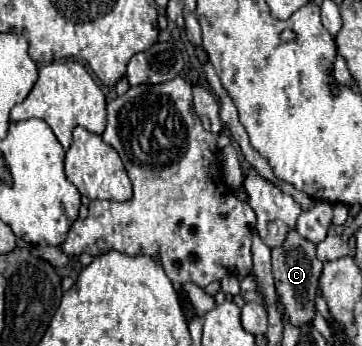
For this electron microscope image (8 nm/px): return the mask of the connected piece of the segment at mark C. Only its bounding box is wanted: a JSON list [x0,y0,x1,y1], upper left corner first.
[271,230,321,326]

